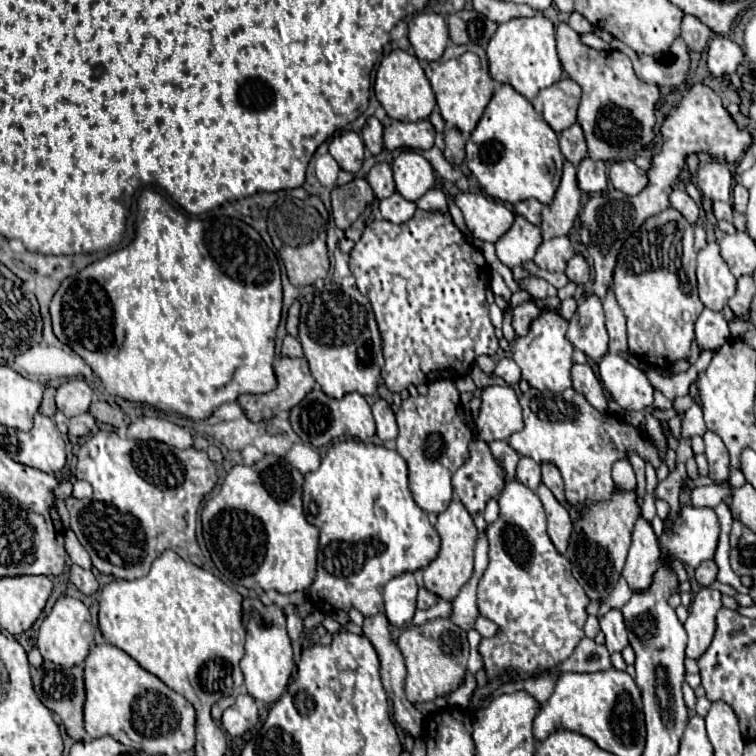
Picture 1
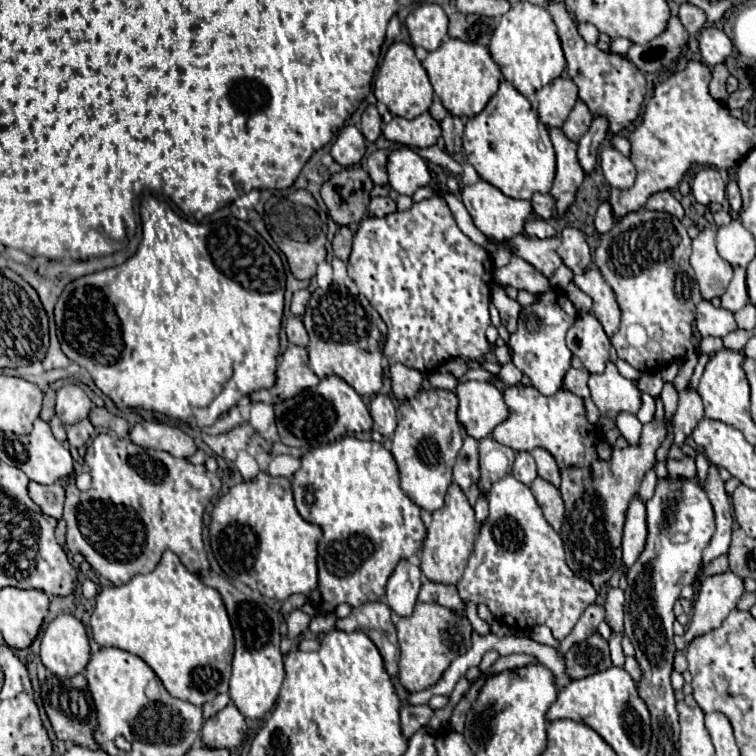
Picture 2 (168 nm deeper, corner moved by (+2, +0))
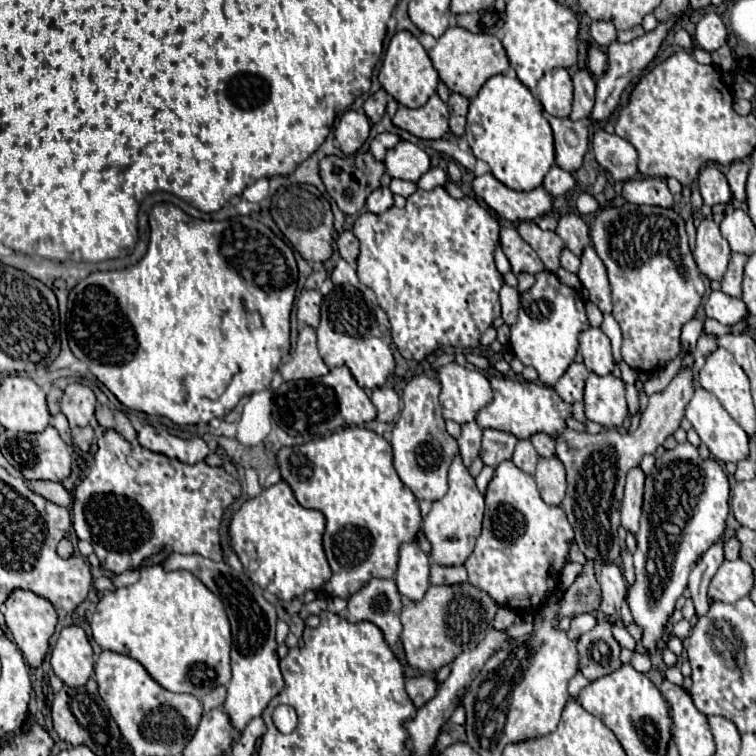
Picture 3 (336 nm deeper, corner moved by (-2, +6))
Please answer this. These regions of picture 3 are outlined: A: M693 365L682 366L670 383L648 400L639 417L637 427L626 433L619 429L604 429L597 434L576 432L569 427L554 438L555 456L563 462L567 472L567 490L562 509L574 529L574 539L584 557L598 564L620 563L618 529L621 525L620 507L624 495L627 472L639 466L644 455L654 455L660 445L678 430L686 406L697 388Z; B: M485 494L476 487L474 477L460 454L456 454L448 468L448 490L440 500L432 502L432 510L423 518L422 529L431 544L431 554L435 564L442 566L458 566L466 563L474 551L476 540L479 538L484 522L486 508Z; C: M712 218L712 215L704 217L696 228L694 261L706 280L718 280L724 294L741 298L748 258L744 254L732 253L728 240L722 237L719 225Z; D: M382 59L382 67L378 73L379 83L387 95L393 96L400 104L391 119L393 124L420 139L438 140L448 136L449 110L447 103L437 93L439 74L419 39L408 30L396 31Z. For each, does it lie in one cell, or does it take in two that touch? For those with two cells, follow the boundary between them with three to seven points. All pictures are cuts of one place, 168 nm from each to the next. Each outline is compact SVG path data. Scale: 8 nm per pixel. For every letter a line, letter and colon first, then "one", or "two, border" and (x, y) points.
A: one
B: one
C: two, border (733, 253), (727, 262), (723, 275), (718, 280)
D: two, border (436, 93), (418, 107), (412, 108), (400, 105)

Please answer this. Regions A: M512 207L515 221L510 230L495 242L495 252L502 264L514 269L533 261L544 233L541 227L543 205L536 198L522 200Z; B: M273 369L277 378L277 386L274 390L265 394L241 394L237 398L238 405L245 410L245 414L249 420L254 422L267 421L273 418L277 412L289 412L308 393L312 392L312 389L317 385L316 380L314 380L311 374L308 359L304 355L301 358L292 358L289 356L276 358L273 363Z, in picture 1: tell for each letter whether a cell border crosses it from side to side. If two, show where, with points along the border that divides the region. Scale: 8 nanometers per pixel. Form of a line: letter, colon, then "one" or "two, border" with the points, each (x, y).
A: two, border (515, 213), (520, 213), (529, 221), (540, 225)
B: one

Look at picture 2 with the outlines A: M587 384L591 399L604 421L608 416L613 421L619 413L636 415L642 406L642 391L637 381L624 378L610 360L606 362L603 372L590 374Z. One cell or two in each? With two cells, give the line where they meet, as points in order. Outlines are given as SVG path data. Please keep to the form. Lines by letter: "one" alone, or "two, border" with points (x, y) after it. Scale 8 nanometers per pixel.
A: one

